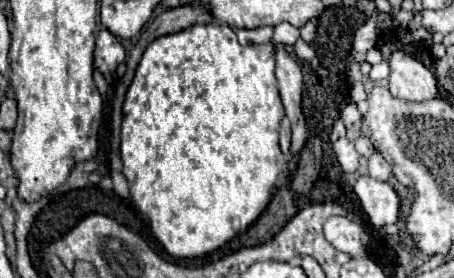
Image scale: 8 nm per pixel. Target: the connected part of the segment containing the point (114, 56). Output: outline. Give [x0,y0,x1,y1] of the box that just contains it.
[94,28,124,74]

